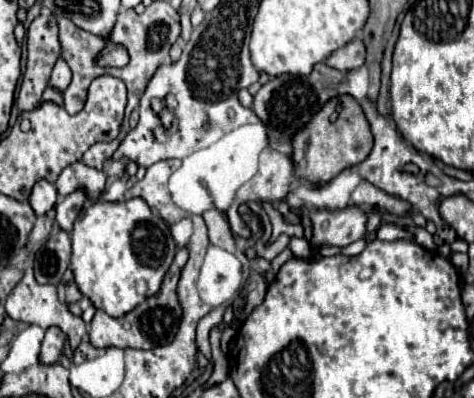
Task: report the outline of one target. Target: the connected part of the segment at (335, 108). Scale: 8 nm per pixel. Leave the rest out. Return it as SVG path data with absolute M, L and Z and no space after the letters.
M350 94L336 96L328 100L310 122L292 136L292 162L294 172L300 180L308 182L328 182L336 178L342 170L360 164L372 150L370 124L358 104Z

